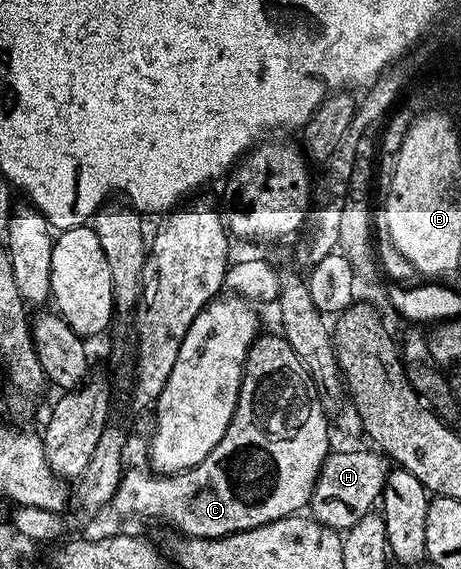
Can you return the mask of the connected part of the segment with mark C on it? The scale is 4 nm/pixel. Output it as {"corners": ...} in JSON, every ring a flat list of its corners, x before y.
{"corners":[[257,335,244,363,244,377,230,426,222,442,198,462,198,466,175,474,157,474,144,468,129,467,118,482,110,508,120,516,137,516,140,520,161,520,169,529,185,536,213,540,235,532,266,526,275,520,303,513,311,505,312,491,330,451,328,420,322,402,312,385,306,366,294,354,283,335]]}

